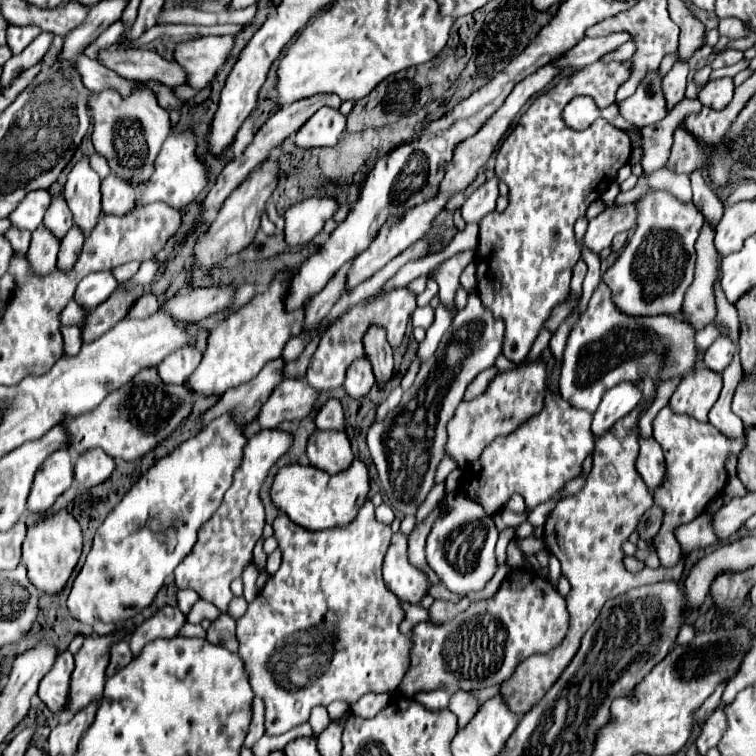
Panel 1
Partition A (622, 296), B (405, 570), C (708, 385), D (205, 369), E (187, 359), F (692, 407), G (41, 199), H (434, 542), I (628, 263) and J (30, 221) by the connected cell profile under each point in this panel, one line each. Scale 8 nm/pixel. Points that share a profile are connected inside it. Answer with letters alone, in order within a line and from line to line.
A I
B
C F
D
E
G J
H

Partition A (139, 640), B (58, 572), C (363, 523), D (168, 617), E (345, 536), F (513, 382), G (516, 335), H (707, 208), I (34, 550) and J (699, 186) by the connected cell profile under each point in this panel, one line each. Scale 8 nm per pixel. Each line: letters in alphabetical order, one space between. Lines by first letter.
A D
B I
C E
F
G
H J

